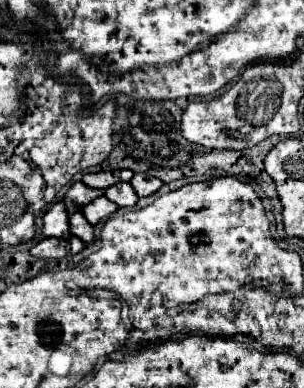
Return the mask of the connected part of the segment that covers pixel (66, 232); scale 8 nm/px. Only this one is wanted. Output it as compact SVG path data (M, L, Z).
M58 201L52 205L52 209L44 215L44 227L42 227L42 233L46 237L58 237L58 239L68 239L72 233L70 233L70 227L68 227L68 211L66 211L66 205L64 201Z

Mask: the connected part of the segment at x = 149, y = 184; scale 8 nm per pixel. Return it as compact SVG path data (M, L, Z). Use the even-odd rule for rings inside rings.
M136 173L130 183L132 183L134 191L138 193L138 197L148 197L162 187L162 181L158 177L150 177L150 175L144 175L144 173Z

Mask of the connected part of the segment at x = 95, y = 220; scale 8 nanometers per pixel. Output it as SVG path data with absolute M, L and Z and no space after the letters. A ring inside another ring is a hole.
M98 197L98 199L94 199L92 203L88 203L88 205L82 209L82 213L84 213L84 217L86 217L92 225L98 225L102 219L106 219L108 215L112 215L116 209L118 209L118 207L116 207L112 201L108 201L106 197Z

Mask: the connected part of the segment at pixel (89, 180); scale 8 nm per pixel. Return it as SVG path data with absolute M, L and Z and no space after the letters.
M120 169L120 171L100 171L100 173L86 173L82 183L96 187L96 189L108 189L120 181L130 181L132 179L130 169Z

